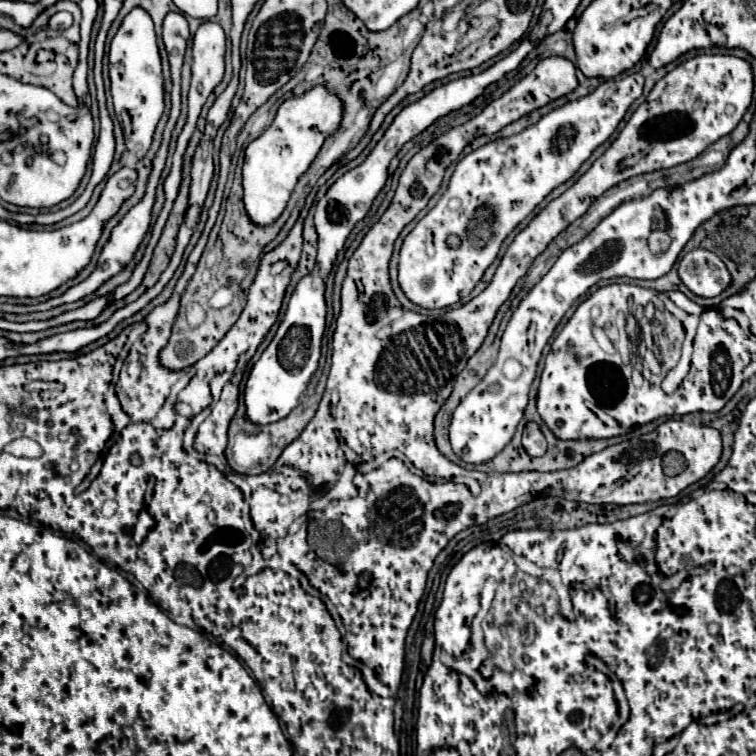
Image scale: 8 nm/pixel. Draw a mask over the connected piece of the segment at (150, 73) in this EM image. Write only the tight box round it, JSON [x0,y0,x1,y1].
[109,9,165,159]

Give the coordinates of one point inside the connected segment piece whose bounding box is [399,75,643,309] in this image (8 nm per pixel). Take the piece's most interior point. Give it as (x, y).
(493, 188)

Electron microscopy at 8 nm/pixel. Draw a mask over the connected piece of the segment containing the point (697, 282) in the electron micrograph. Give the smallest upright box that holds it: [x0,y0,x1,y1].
[679,249,733,297]

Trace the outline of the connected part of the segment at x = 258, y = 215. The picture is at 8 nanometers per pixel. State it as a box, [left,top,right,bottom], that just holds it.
[243,85,343,227]

